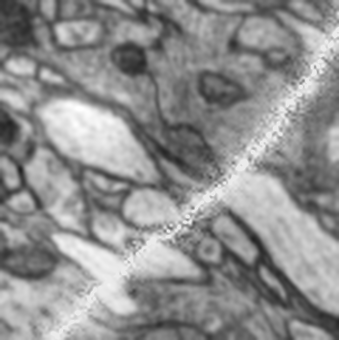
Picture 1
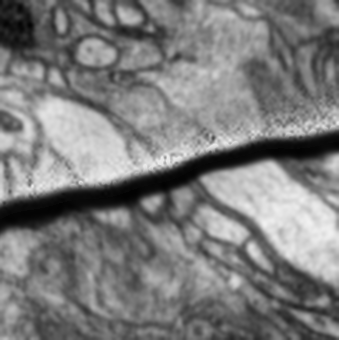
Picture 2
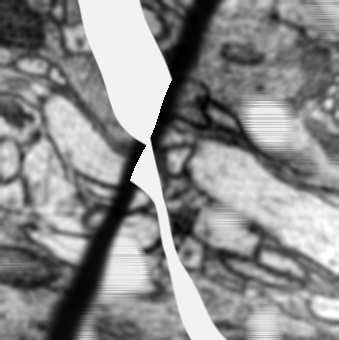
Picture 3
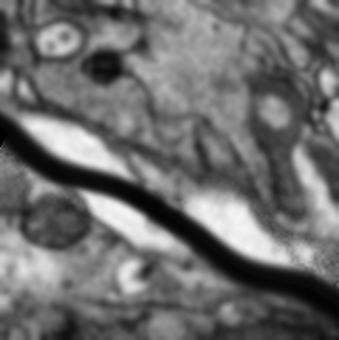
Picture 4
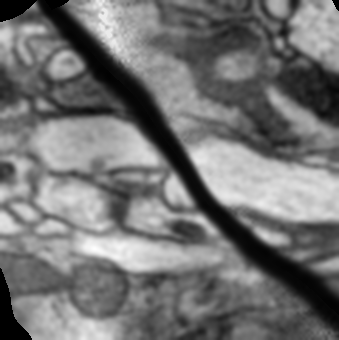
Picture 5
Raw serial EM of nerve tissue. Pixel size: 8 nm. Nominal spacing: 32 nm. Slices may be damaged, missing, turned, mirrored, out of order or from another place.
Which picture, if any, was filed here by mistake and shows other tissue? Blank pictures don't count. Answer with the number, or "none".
none

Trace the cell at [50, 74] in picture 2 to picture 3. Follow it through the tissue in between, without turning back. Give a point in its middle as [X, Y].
[57, 77]

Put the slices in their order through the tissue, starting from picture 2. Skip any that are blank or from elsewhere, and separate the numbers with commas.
2, 5, 4, 3, 1

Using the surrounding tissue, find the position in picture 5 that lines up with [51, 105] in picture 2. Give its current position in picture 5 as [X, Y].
[43, 129]

